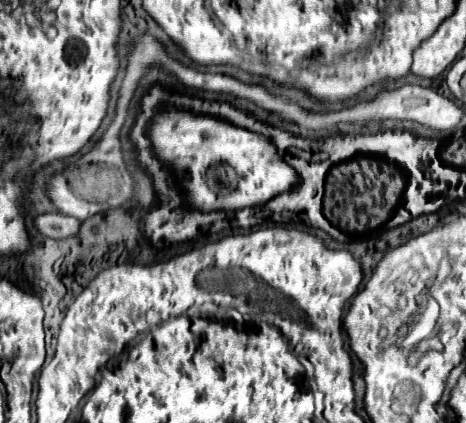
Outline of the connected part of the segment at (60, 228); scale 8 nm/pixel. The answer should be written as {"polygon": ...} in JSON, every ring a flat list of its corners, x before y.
{"polygon":[[44,212,44,214,36,216,34,226,40,234,60,240,60,238,74,236,80,228,80,220,66,216,66,214,60,214,60,212]]}

